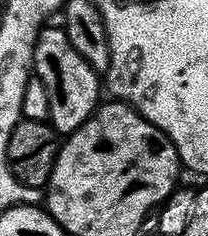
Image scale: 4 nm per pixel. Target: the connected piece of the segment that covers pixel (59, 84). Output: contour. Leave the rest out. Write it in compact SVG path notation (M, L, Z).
M43 26L38 32L32 71L37 79L44 81L44 89L48 89L48 122L59 136L65 137L80 129L80 125L88 122L90 116L98 110L98 94L104 91L104 87L100 82L99 72L94 71L92 65L88 65L88 61L80 57L80 53L76 53L76 48L72 41L68 41L68 33L64 33L62 26L50 26Z

